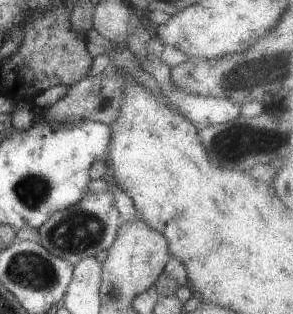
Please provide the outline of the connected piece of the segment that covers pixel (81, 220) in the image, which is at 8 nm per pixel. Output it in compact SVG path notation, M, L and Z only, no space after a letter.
M112 186L104 192L84 192L78 203L53 213L37 230L39 244L50 255L62 258L72 265L81 259L96 257L99 251L107 250L112 245L120 226L119 213L113 204Z

